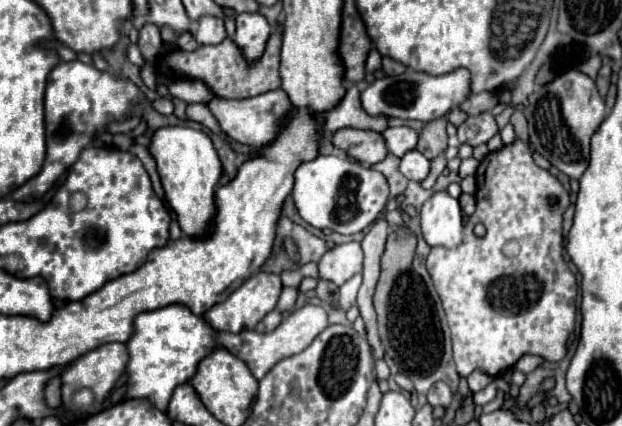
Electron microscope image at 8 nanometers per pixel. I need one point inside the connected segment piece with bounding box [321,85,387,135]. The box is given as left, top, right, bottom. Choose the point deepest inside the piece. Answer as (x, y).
(348, 114)

